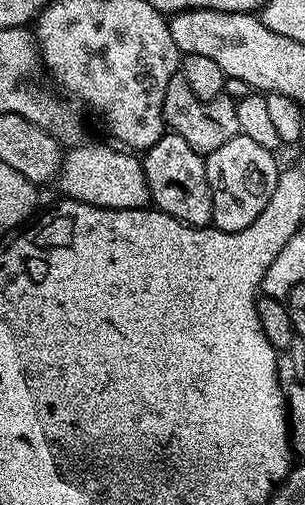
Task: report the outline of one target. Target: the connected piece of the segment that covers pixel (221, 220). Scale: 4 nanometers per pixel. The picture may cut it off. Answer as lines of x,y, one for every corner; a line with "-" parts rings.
239,135
204,157
206,179
210,183
212,196
211,224
215,228
224,233
237,233
250,227
250,223
254,223
254,219
266,211
266,203
270,203
282,172
281,166
276,166
272,157
275,157
273,150
259,146
254,139

